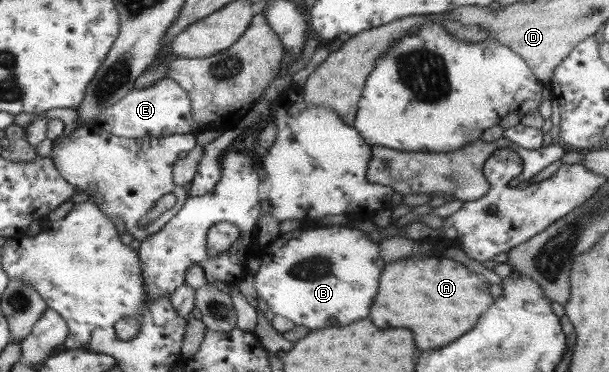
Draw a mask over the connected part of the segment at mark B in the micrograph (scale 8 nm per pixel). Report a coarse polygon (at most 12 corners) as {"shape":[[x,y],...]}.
{"shape":[[349,224],[291,230],[254,286],[311,330],[369,316],[386,265]]}

